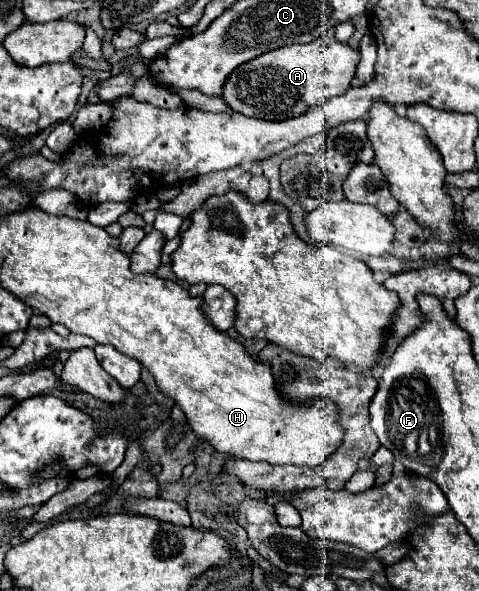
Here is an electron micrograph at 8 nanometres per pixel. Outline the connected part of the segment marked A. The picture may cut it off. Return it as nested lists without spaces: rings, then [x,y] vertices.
[[[320,37],[306,45],[290,45],[268,51],[240,65],[224,83],[222,99],[226,105],[246,117],[264,121],[286,121],[302,115],[308,107],[348,91],[356,73],[360,55],[336,39]]]

